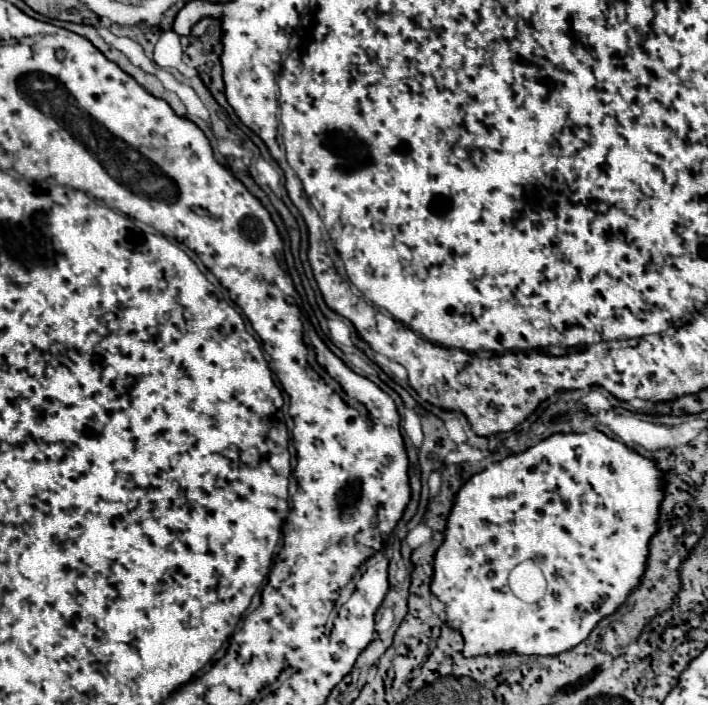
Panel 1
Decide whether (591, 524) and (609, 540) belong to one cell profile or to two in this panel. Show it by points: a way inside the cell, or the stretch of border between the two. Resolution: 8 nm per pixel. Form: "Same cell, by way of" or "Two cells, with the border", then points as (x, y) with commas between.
Same cell, by way of (608, 543)

